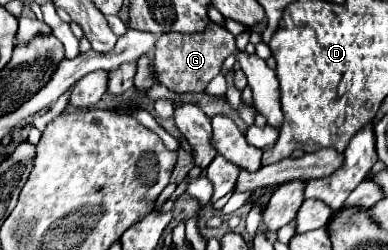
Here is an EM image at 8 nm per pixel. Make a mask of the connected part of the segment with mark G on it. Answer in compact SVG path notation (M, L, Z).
M209 22L205 34L163 34L155 46L153 72L157 82L171 92L203 92L219 74L221 64L229 54L235 54L235 36L223 26Z

